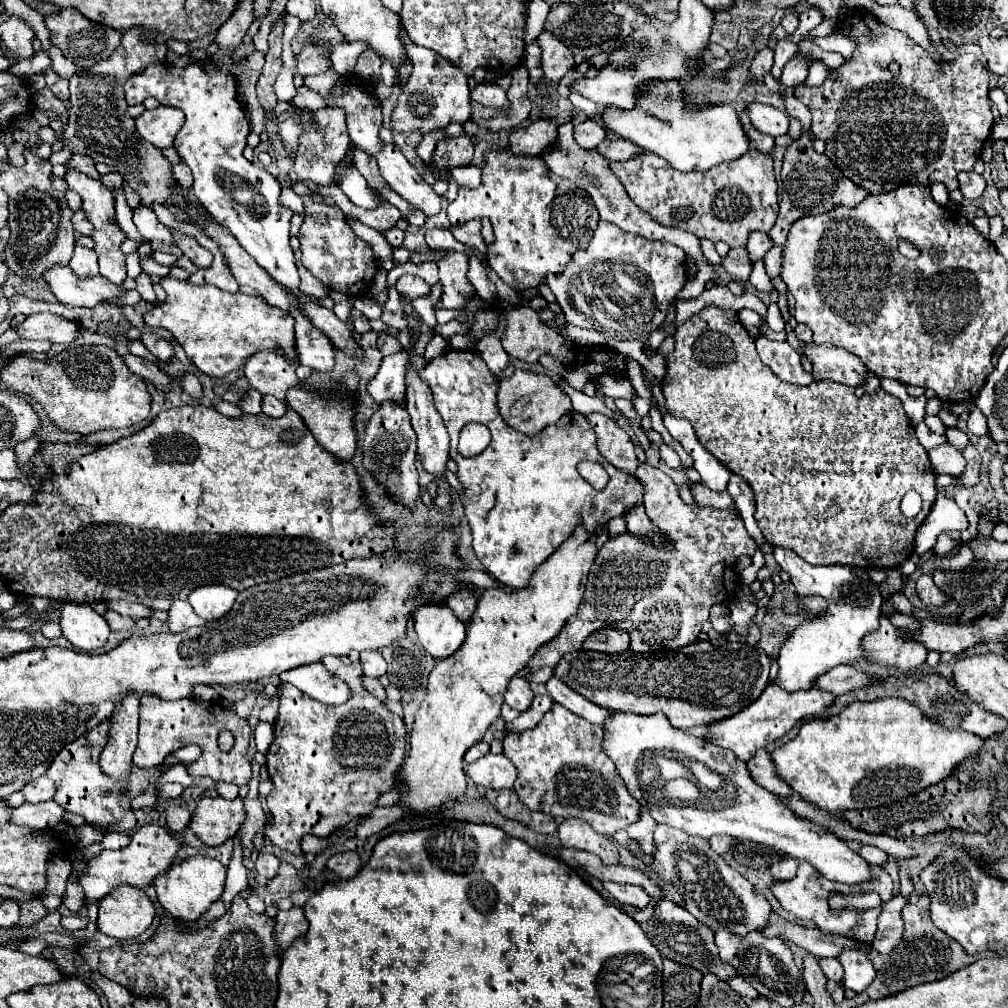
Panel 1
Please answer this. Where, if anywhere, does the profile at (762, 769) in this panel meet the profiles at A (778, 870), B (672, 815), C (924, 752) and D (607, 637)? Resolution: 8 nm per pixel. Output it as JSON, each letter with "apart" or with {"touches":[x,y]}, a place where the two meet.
{"A":"apart","B":{"touches":[761,785]},"C":{"touches":[779,773]},"D":"apart"}

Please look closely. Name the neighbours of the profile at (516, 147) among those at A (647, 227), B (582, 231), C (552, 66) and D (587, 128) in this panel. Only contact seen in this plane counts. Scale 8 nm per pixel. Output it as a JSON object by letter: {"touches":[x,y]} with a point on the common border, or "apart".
{"A":{"touches":[553,142]},"B":{"touches":[521,154]},"C":"apart","D":"apart"}

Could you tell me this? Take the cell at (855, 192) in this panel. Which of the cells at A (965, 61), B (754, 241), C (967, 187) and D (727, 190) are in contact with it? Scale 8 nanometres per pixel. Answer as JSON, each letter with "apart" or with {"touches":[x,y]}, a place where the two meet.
{"A":{"touches":[845,174]},"B":{"touches":[771,239]},"C":"apart","D":{"touches":[777,215]}}

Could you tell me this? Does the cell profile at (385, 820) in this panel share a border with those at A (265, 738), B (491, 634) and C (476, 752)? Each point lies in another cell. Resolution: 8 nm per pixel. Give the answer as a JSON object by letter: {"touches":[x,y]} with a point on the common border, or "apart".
{"A":"apart","B":{"touches":[404,808]},"C":"apart"}

